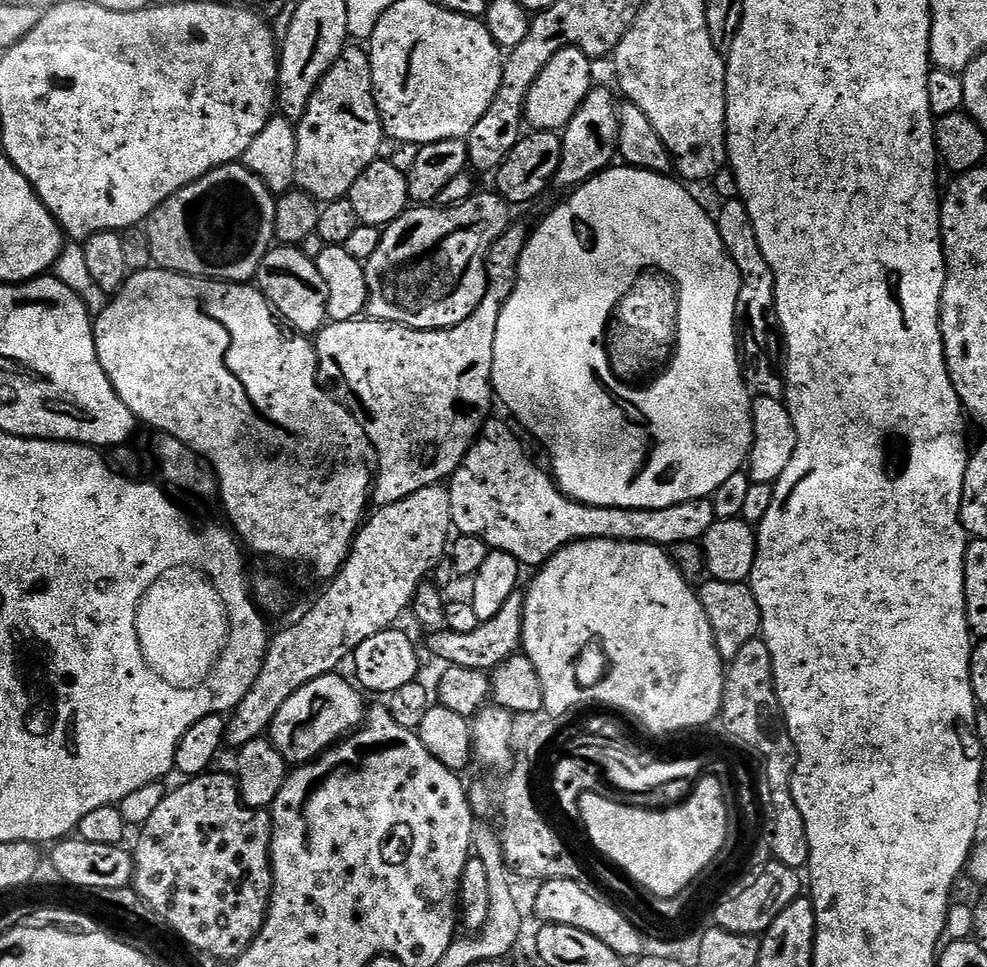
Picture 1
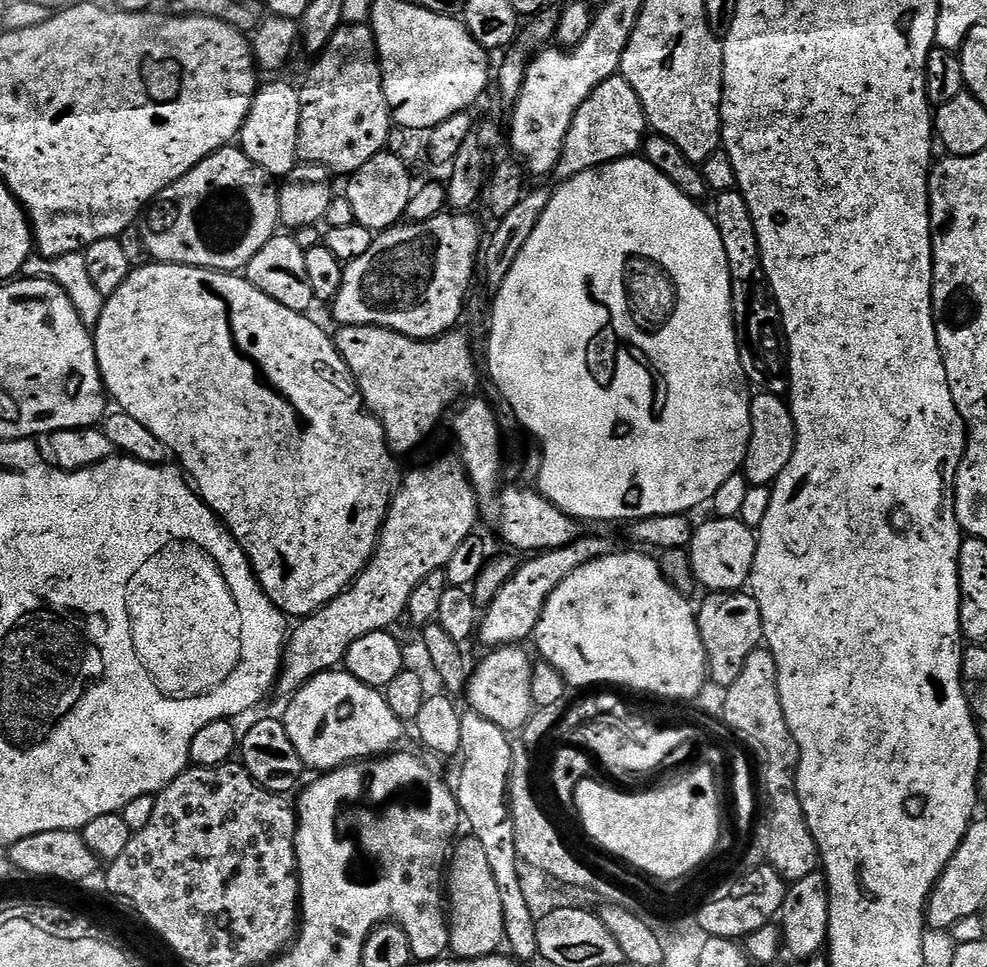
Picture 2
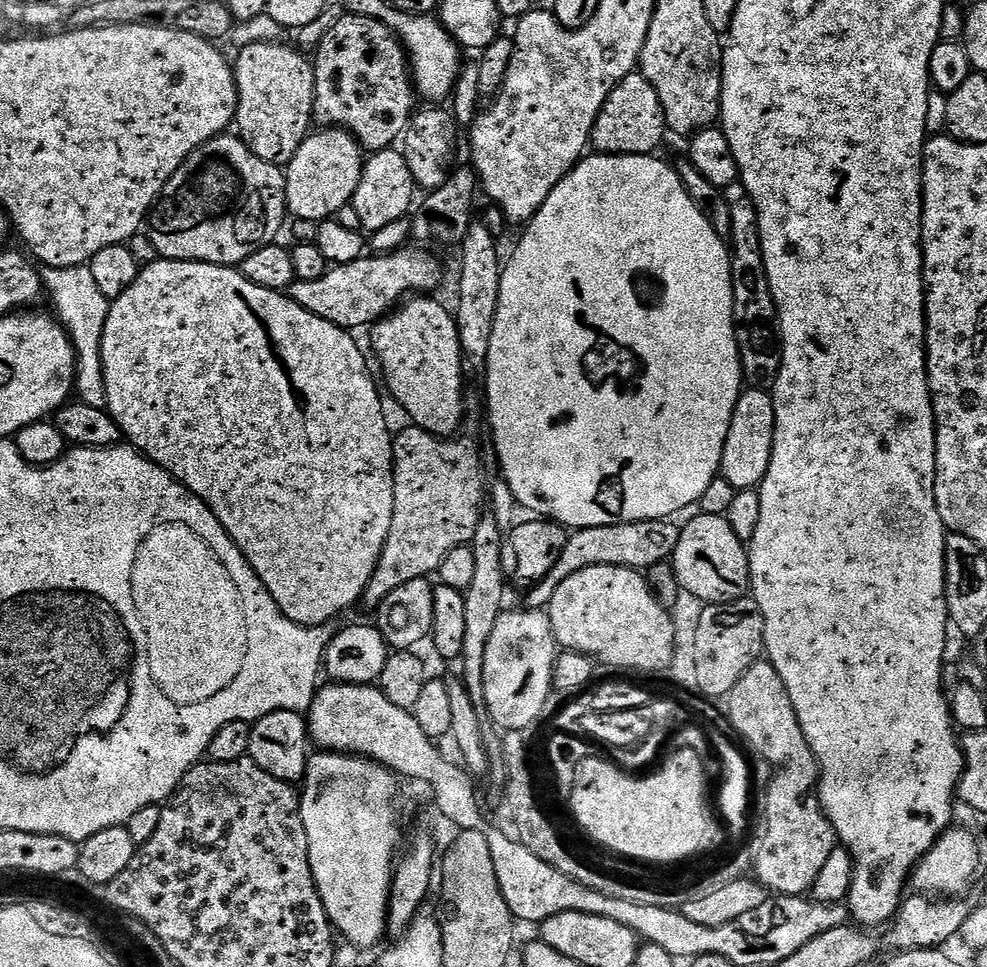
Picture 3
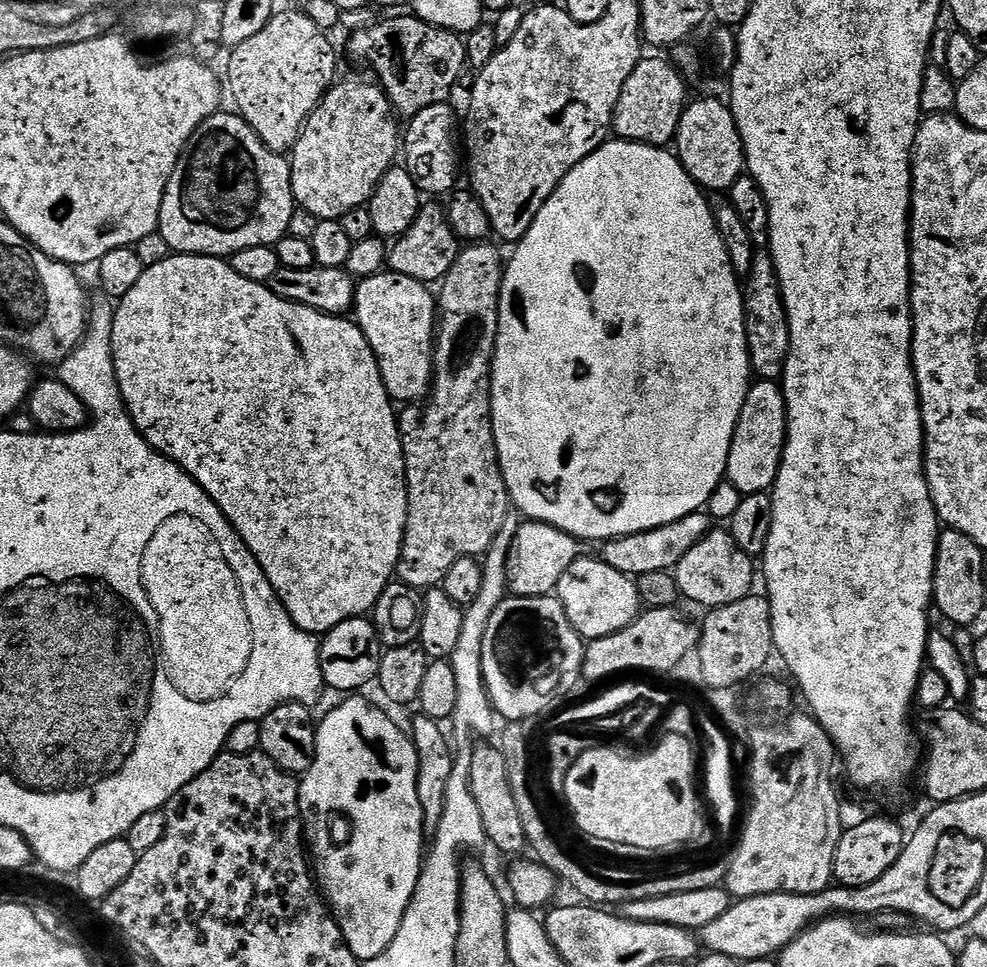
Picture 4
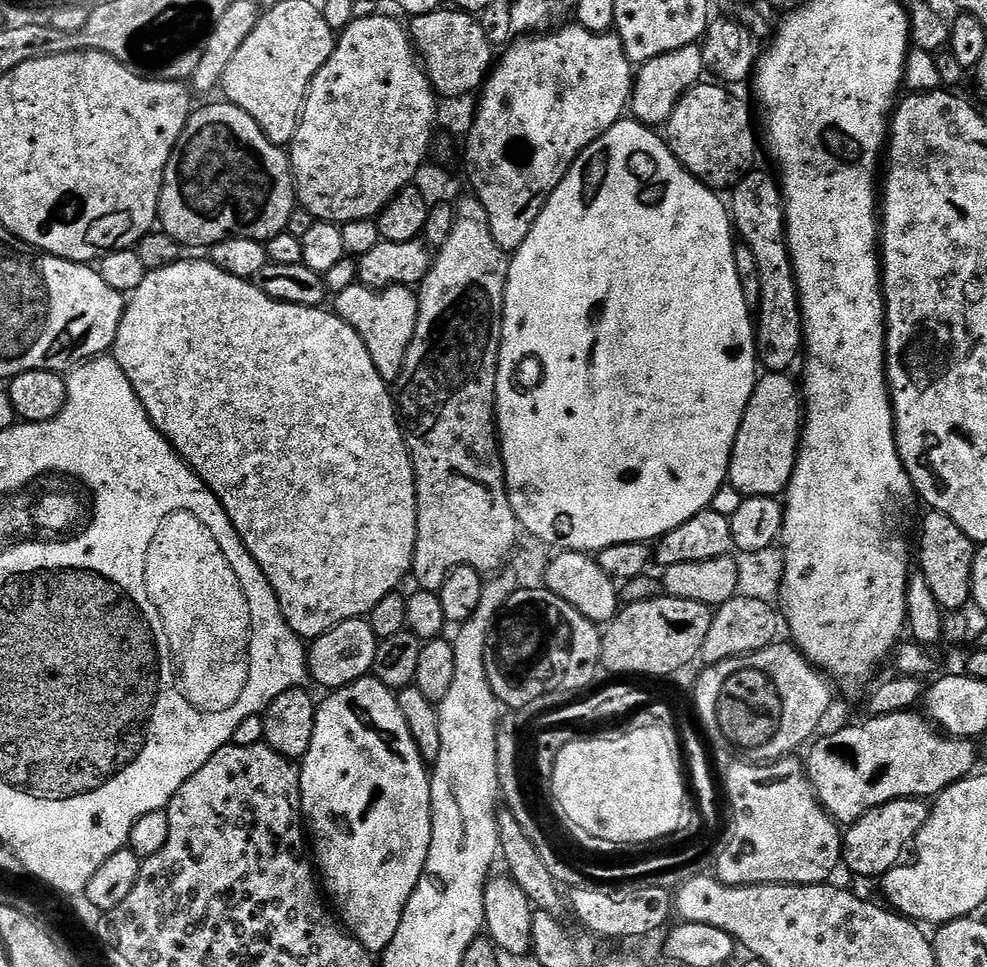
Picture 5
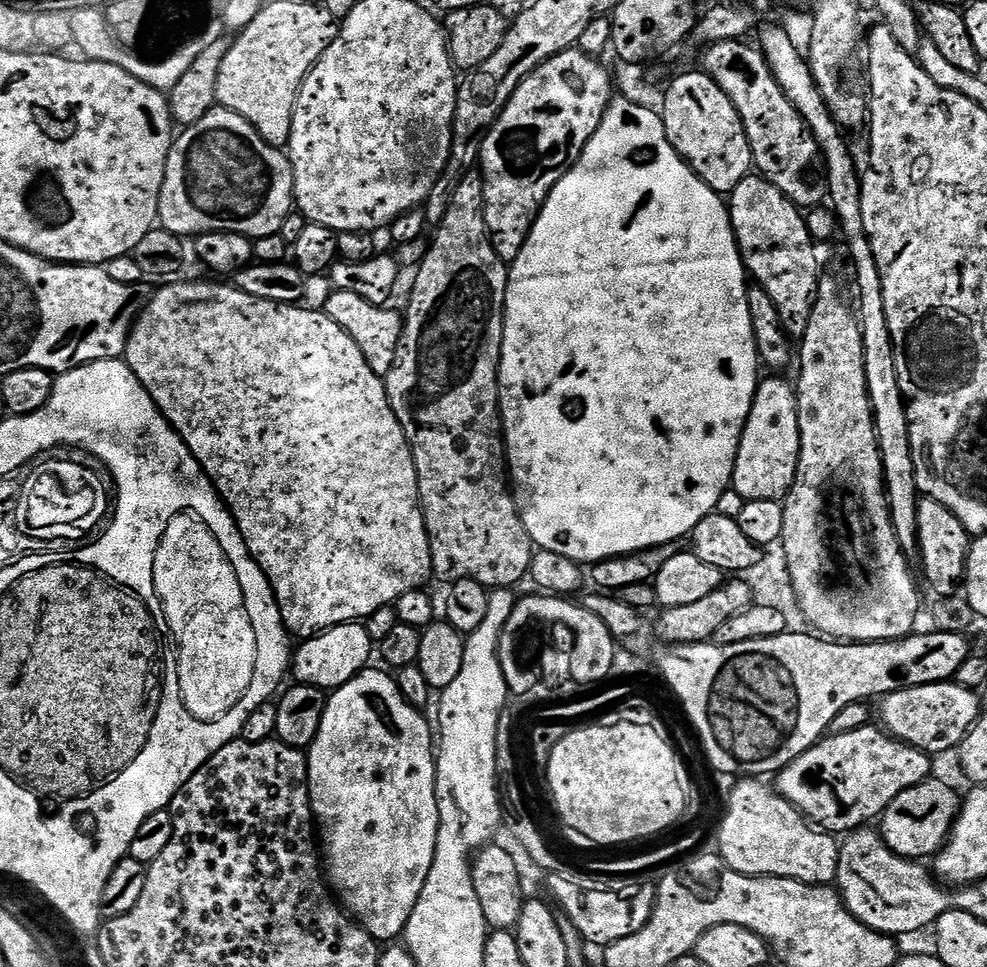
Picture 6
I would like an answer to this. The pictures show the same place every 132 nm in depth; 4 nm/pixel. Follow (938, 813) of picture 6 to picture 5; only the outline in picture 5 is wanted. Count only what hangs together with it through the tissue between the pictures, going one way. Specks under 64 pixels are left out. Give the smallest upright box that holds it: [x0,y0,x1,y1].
[842,798,929,877]

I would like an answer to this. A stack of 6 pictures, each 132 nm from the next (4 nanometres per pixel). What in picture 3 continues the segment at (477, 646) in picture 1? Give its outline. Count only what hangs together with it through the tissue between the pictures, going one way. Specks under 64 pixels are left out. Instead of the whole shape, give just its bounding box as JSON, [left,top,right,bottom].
[527,519,681,610]

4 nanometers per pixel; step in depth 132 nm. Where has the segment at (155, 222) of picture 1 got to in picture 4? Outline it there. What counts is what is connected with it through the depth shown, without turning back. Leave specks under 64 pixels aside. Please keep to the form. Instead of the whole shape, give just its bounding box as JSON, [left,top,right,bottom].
[158,110,297,258]

